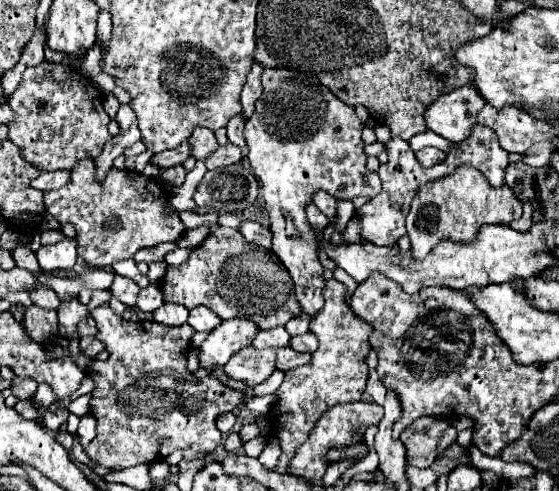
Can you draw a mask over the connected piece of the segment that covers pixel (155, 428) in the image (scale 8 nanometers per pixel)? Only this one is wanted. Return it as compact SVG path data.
M101 304L93 310L97 322L97 338L105 342L109 358L105 362L89 362L89 372L95 378L95 390L91 400L91 414L97 418L97 436L85 448L87 456L101 466L127 468L141 462L157 462L169 456L175 448L183 450L183 458L191 460L199 452L213 452L221 442L221 432L217 428L217 418L223 412L231 412L245 404L247 396L241 390L233 390L215 376L203 380L195 378L187 370L187 356L191 350L191 336L195 330L189 324L179 328L165 326L159 322L131 322L115 314L108 304Z

